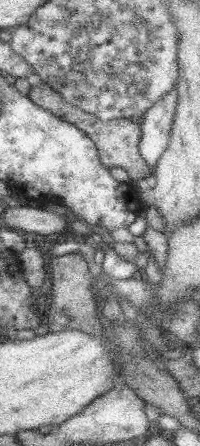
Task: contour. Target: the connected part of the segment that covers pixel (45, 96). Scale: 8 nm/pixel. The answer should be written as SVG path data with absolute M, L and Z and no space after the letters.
M45 83L39 84L34 88L29 88L26 98L29 98L33 104L40 106L43 110L48 110L51 114L57 115L61 120L69 122L83 131L94 143L97 149L99 162L107 169L119 167L125 170L130 179L140 179L143 184L143 178L153 174L153 170L145 164L145 161L138 155L137 145L140 137L140 130L136 119L116 119L109 121L100 121L95 115L87 114L80 108L65 102L63 98L53 91Z

